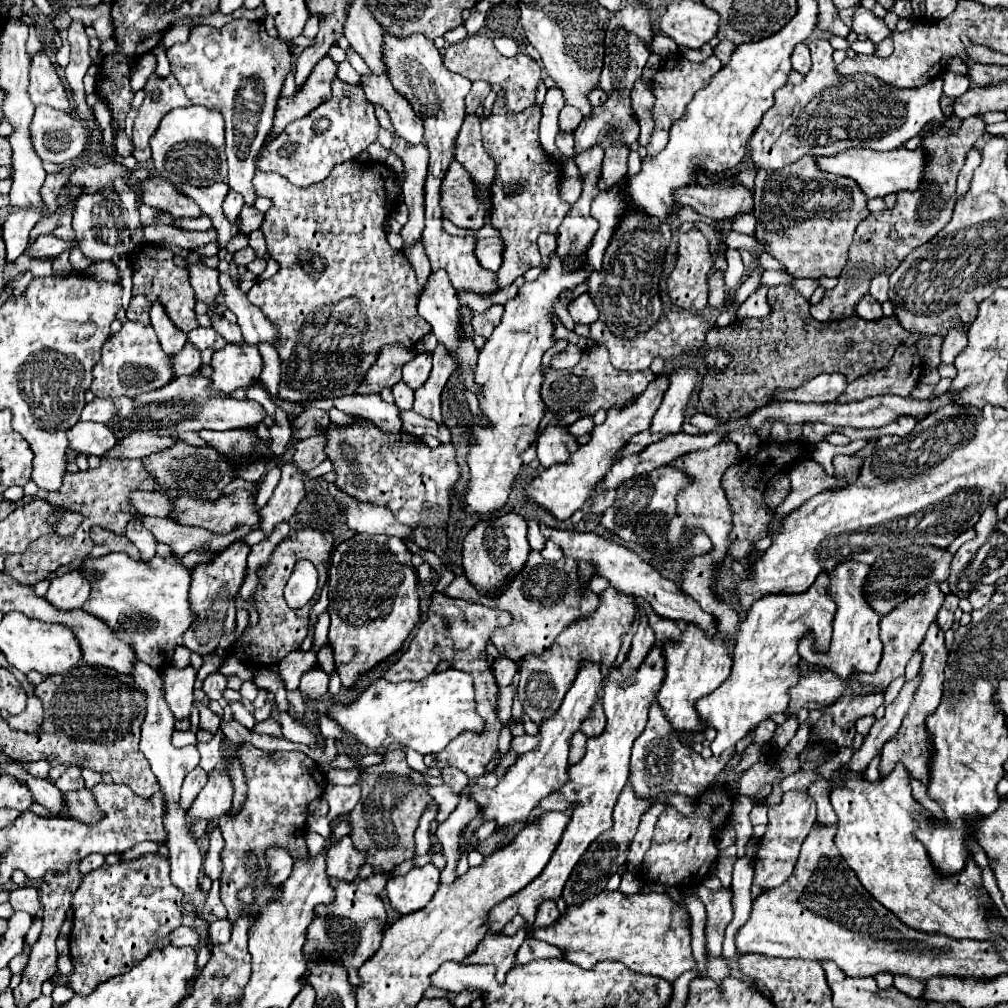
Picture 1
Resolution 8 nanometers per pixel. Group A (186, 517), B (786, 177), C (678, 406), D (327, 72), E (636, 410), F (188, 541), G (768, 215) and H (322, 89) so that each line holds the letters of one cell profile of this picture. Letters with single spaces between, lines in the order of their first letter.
A
B G
C
D H
E
F

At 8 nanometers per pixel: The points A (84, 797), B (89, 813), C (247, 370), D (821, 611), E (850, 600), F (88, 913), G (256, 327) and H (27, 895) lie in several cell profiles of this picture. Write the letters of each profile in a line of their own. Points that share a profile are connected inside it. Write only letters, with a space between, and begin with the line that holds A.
A B
C
D
E
F
G
H

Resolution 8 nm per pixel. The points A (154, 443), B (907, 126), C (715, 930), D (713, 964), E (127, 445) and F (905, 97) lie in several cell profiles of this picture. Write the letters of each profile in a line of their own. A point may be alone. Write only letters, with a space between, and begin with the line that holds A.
A E
B F
C
D

